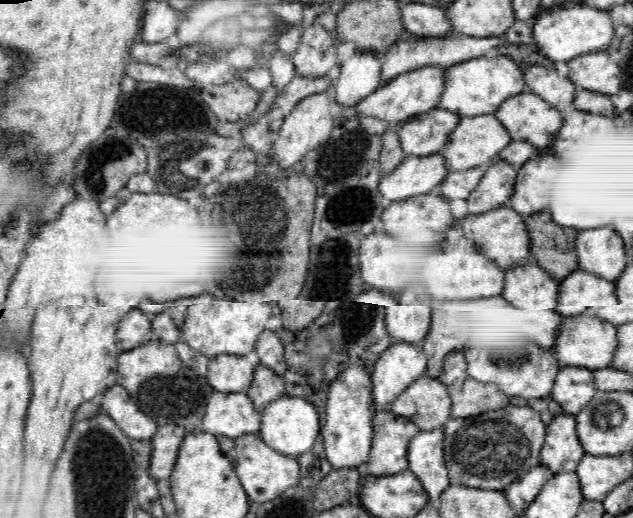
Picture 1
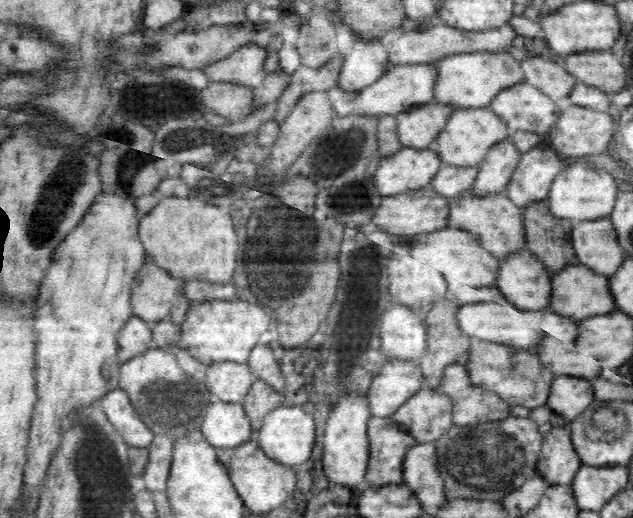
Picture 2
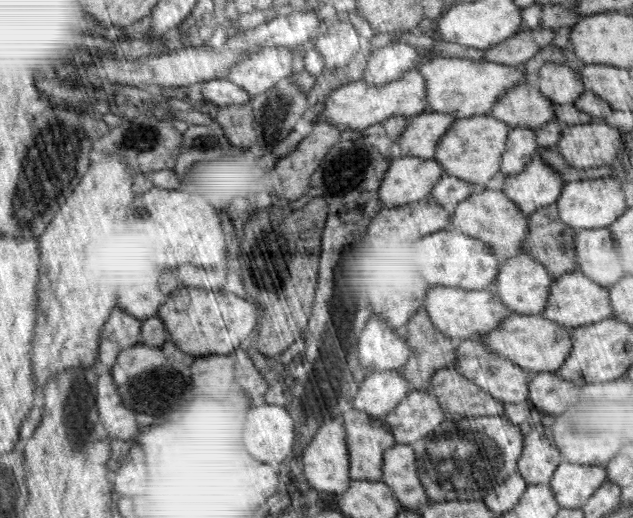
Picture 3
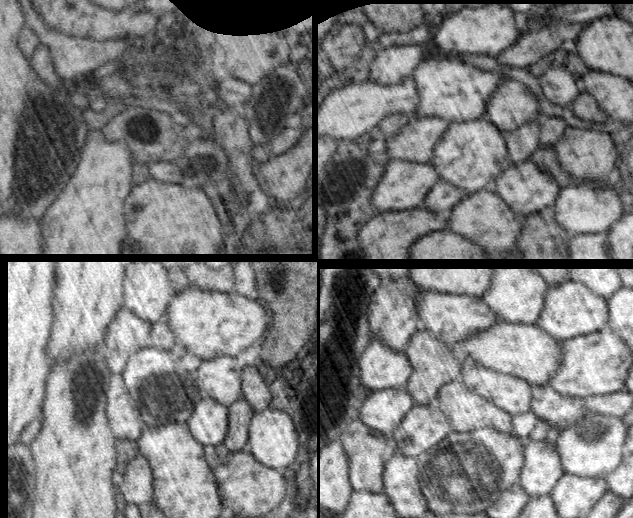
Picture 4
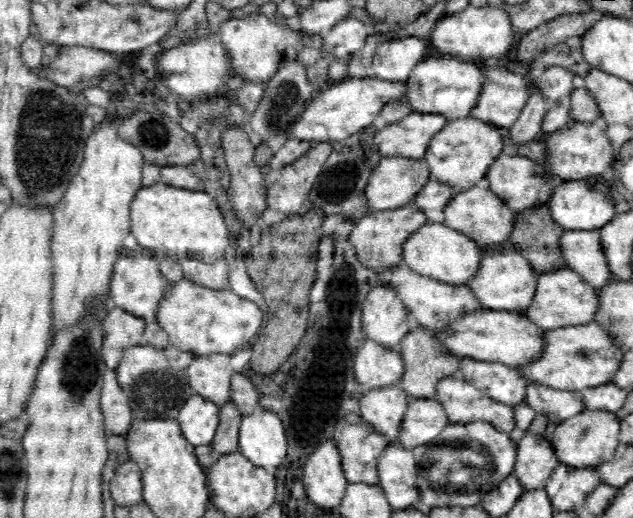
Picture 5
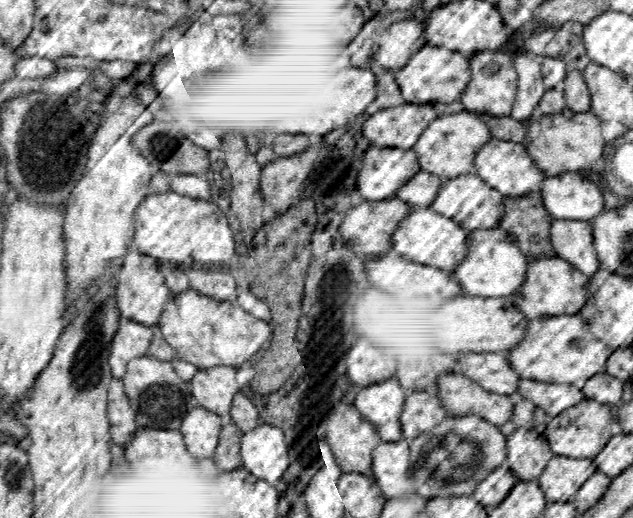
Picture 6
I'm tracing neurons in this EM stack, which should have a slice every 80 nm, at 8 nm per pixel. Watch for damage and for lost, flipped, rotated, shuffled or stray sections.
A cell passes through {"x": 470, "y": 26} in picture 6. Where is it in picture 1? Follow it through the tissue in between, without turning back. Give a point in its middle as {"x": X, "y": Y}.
{"x": 486, "y": 12}

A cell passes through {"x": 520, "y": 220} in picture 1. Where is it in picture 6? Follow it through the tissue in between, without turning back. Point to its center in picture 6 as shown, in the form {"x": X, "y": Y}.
{"x": 476, "y": 206}

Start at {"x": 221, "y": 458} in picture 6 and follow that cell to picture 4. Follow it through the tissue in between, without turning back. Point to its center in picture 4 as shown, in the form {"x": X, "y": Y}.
{"x": 241, "y": 413}

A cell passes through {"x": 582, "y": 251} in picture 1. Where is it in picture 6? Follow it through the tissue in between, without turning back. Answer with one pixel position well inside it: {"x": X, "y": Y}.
{"x": 573, "y": 241}

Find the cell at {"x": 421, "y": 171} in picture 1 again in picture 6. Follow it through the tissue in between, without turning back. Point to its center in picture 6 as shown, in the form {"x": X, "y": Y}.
{"x": 386, "y": 171}

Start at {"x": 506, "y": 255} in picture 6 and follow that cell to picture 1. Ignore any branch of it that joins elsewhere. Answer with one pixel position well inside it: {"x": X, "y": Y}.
{"x": 529, "y": 289}

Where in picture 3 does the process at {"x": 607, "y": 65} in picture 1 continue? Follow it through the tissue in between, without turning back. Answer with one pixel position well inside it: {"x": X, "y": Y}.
{"x": 616, "y": 86}

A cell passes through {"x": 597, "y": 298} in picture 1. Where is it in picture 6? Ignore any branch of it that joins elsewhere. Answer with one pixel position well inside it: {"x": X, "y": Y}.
{"x": 553, "y": 287}

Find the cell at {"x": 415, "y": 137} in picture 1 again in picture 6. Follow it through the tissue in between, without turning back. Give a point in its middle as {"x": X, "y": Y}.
{"x": 401, "y": 126}

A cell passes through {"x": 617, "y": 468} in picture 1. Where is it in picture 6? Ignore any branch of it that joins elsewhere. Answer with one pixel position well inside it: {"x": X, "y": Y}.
{"x": 562, "y": 479}

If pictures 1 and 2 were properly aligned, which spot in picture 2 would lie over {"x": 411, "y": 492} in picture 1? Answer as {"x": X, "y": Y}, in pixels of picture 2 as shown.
{"x": 409, "y": 500}

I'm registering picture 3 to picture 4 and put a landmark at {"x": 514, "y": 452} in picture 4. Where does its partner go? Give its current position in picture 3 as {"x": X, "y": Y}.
{"x": 511, "y": 442}

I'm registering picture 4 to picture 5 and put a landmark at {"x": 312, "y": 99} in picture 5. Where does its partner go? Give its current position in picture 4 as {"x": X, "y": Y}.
{"x": 307, "y": 93}

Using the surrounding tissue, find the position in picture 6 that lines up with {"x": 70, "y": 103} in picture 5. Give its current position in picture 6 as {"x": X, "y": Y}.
{"x": 74, "y": 114}

